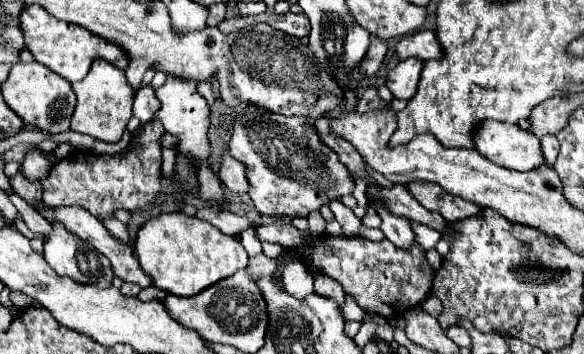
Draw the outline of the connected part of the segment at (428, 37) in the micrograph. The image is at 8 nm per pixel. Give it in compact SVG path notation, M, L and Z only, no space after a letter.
M416 31L412 35L402 37L396 43L396 53L400 59L408 59L408 57L418 57L418 59L440 59L442 55L442 45L438 41L438 37L434 35L434 31Z

